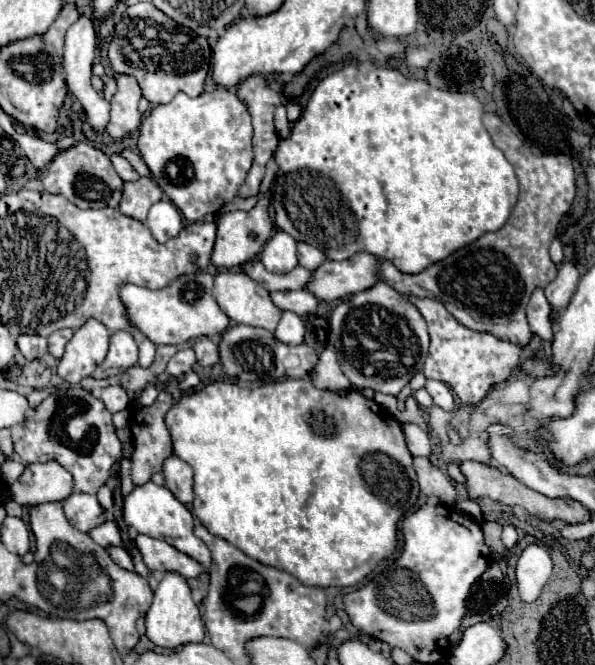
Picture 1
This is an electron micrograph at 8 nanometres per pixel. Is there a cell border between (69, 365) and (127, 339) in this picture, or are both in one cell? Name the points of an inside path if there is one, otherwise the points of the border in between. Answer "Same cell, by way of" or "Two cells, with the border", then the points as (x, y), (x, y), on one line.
Two cells, with the border (92, 376), (94, 374), (96, 367), (102, 364), (102, 361), (104, 361), (106, 355), (108, 354), (109, 340), (111, 337), (112, 330)

